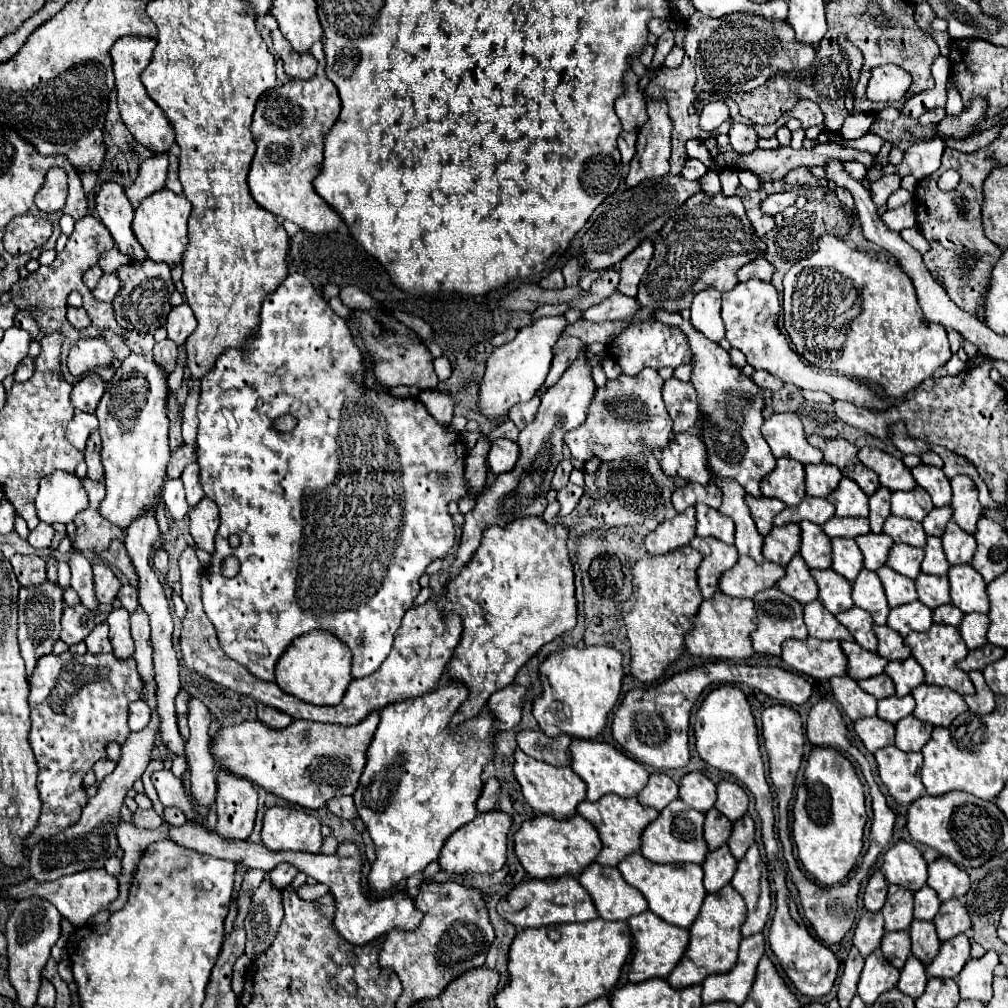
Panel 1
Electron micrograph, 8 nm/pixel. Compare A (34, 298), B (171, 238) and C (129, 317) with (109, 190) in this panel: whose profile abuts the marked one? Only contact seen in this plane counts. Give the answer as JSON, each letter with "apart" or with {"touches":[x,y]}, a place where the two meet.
{"A":{"touches":[107,229]},"B":{"touches":[135,236]},"C":{"touches":[138,261]}}

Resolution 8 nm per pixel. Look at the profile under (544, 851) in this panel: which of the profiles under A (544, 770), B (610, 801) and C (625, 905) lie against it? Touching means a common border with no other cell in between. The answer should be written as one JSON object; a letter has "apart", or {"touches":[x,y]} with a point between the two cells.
{"A":{"touches":[556,817]},"B":{"touches":[597,832]},"C":{"touches":[586,867]}}

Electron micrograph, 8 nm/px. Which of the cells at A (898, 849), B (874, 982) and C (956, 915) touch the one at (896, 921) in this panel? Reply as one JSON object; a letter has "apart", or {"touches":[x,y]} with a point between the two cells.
{"A":{"touches":[902,886]},"B":"apart","C":"apart"}

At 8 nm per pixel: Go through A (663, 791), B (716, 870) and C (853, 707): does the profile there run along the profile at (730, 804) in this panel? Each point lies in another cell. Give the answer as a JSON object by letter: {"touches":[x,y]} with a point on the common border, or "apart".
{"A":"apart","B":"apart","C":"apart"}

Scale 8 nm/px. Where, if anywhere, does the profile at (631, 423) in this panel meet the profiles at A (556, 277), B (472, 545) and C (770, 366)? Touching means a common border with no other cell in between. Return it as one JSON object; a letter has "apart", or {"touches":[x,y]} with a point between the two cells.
{"A":"apart","B":{"touches":[583,420]},"C":"apart"}

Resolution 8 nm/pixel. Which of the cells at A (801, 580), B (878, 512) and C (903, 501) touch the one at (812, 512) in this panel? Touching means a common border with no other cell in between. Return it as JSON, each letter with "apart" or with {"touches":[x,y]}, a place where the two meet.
{"A":"apart","B":"apart","C":"apart"}

